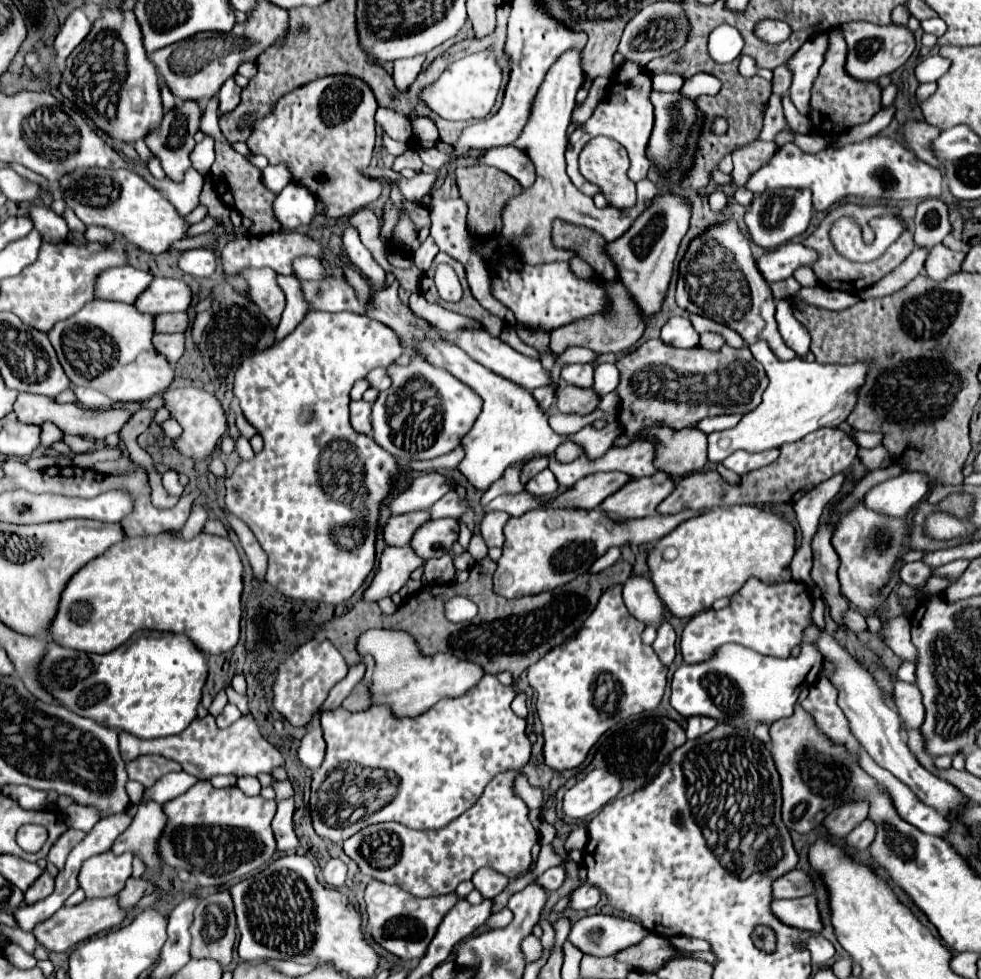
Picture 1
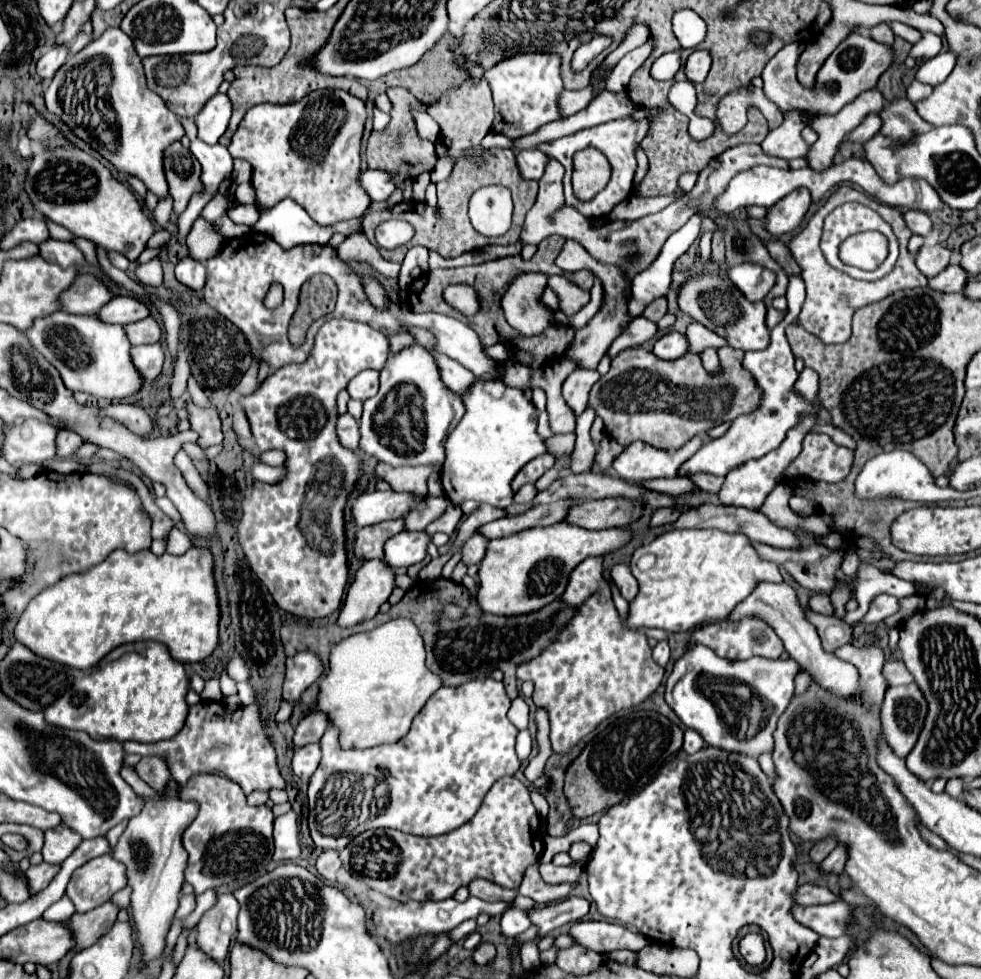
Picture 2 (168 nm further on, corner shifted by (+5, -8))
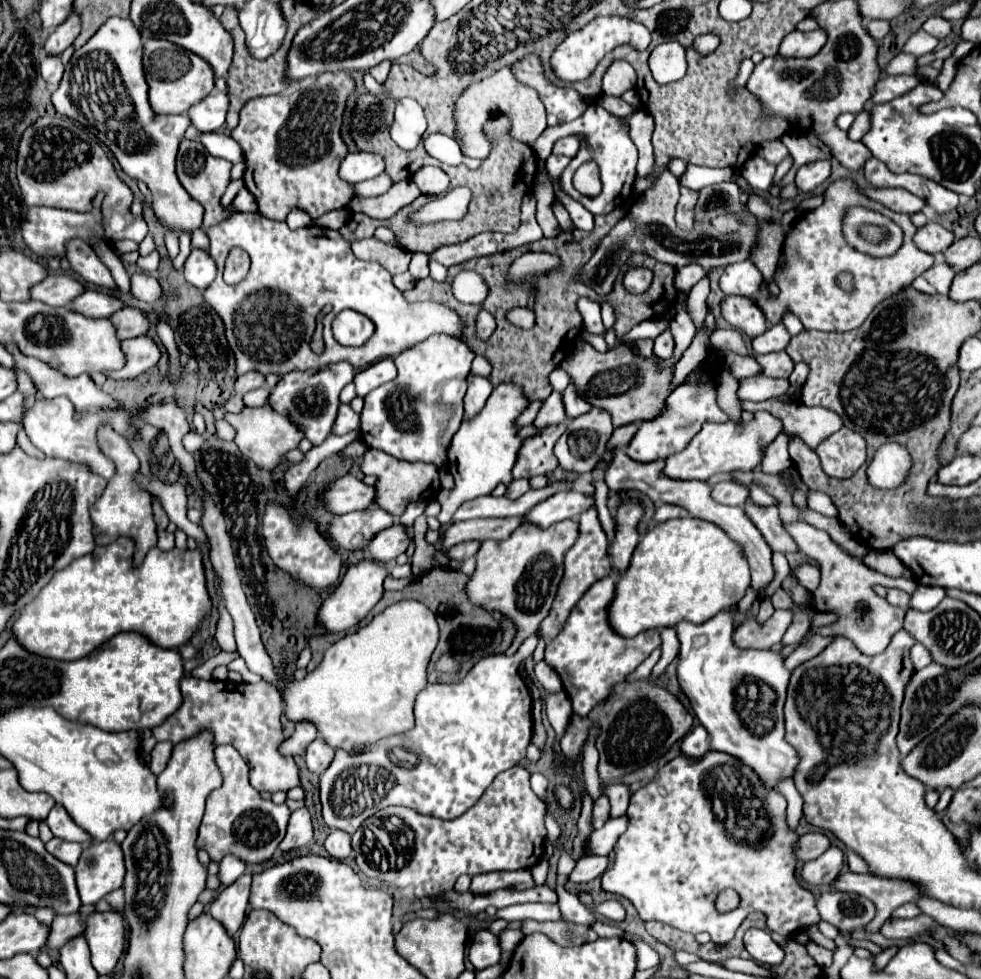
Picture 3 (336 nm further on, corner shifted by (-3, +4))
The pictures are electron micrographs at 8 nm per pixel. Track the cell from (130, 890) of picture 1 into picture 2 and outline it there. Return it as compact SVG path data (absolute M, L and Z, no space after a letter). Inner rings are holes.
M110 901L88 913L74 913L68 919L68 929L76 939L74 951L94 945L94 941L100 939L112 927L112 923L116 921L116 915L118 915L116 905L112 905Z

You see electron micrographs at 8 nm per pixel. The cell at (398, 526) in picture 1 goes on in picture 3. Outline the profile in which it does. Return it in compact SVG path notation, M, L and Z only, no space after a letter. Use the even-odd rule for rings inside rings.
M370 507L366 511L354 511L346 515L336 515L330 523L330 537L338 543L338 547L356 551L366 549L368 541L376 537L382 529L394 523L392 515L380 507Z

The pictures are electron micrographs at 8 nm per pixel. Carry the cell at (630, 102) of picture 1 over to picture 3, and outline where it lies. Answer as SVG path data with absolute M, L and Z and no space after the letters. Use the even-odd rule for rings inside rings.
M592 103L592 105L588 105L588 109L576 121L570 121L570 123L564 123L564 125L546 127L544 133L536 139L536 143L532 147L552 147L554 141L558 141L560 137L568 137L568 135L582 137L582 145L580 145L578 155L570 161L570 165L562 173L562 187L564 187L564 191L572 199L576 199L578 203L582 203L592 215L606 215L614 207L618 207L624 201L628 201L630 195L632 195L632 191L634 191L638 151L636 151L636 147L634 147L628 131L630 131L628 119L616 117L616 115L608 113L604 107ZM584 161L596 161L600 165L600 169L602 169L602 175L600 175L602 177L602 193L598 197L594 197L594 199L592 197L584 197L572 185L572 175L578 169L578 165L582 165Z

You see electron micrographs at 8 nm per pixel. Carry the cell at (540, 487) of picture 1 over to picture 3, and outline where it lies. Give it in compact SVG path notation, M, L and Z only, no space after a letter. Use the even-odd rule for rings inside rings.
M514 479L514 481L508 485L508 489L506 489L506 497L518 499L518 497L522 497L528 489L530 489L528 479Z

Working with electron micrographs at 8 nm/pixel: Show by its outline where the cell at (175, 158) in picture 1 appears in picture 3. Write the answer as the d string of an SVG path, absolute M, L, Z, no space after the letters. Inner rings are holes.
M182 139L178 159L176 159L176 173L182 187L188 191L188 195L206 209L204 223L202 223L204 229L210 229L212 225L218 225L220 221L226 221L232 215L232 207L224 207L220 201L226 191L226 185L230 183L230 171L232 171L232 163L212 157L200 141Z

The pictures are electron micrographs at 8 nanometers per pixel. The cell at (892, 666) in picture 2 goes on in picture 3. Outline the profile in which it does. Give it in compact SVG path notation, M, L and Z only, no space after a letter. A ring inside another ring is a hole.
M916 643L916 645L910 649L910 657L912 657L912 663L914 663L916 669L922 669L922 667L926 667L926 665L932 661L930 651L928 651L924 645L920 645L920 643Z

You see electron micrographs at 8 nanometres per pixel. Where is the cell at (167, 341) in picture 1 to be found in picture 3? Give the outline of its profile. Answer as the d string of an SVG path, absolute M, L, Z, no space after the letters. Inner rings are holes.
M148 335L122 341L122 351L126 353L128 361L126 361L124 369L110 371L108 373L110 379L134 379L134 377L146 373L148 369L152 369L160 359L160 347Z

